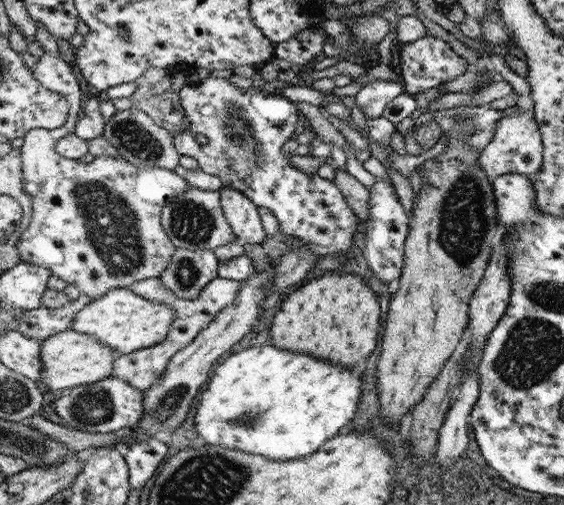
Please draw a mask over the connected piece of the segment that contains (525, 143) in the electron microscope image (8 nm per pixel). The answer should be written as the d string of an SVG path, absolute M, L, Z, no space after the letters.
M505 109L507 114L499 119L496 124L495 135L493 140L479 154L478 164L486 173L489 180L499 179L503 174L525 174L526 176L538 175L542 169L543 148L542 137L539 126L535 122L534 113L527 111L513 112L510 109Z

